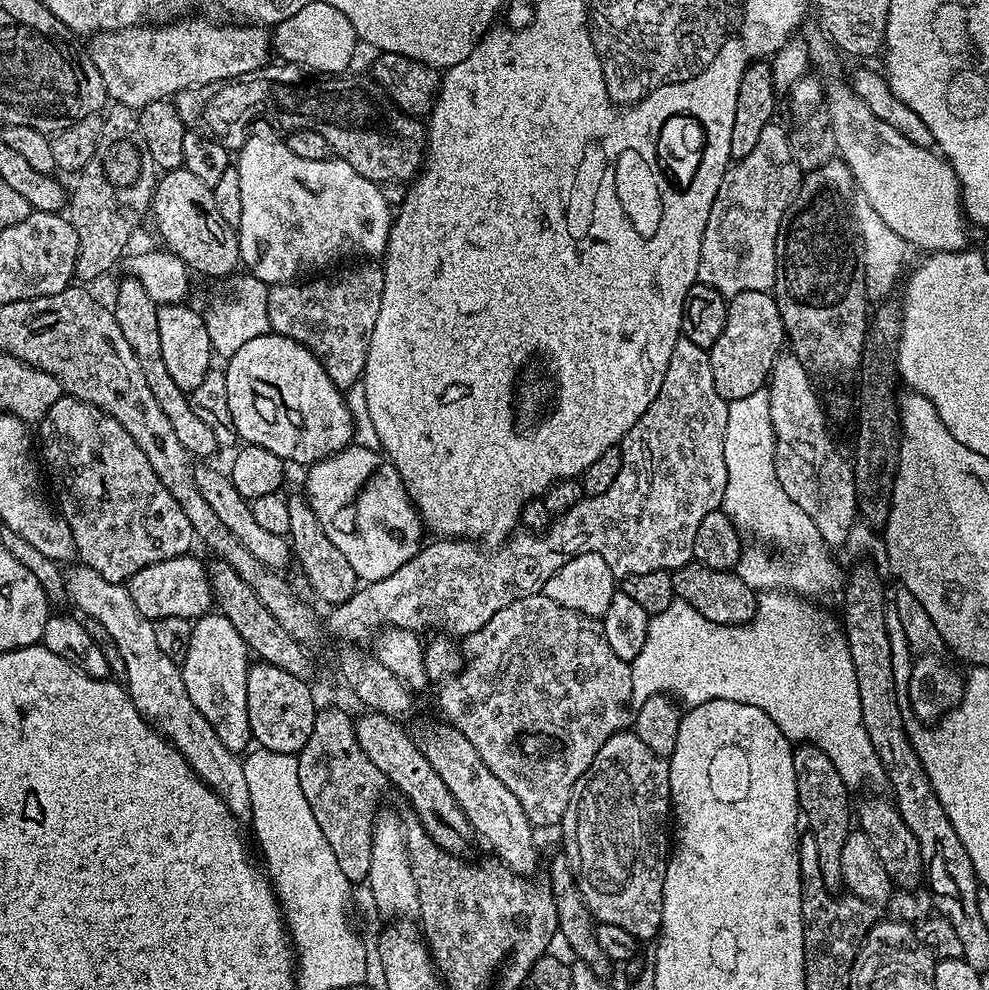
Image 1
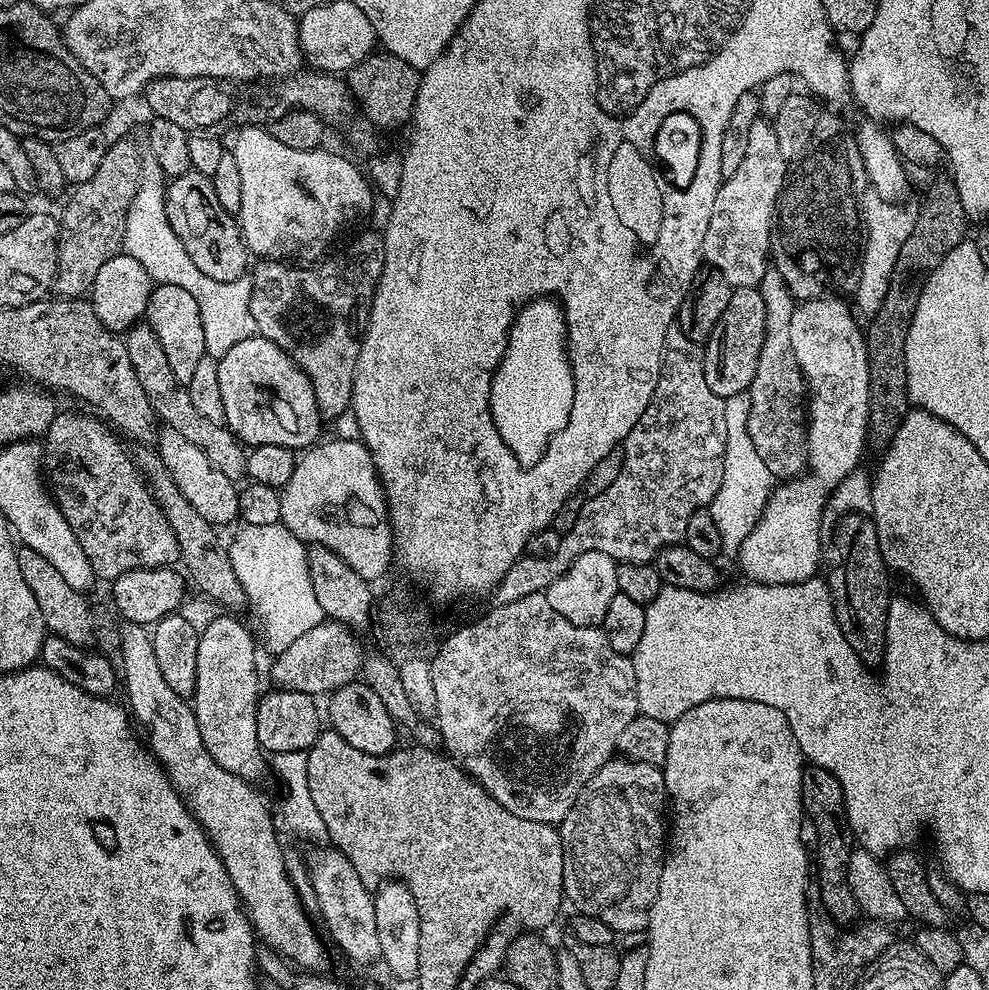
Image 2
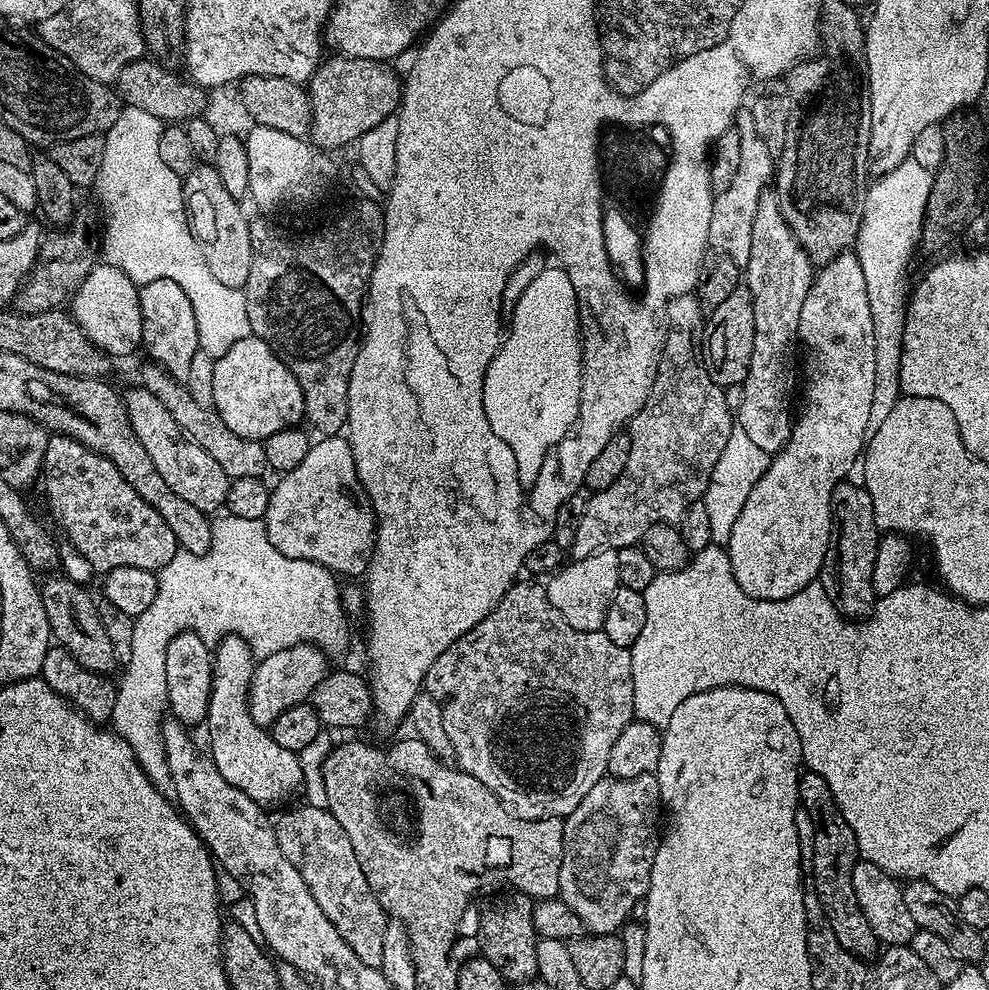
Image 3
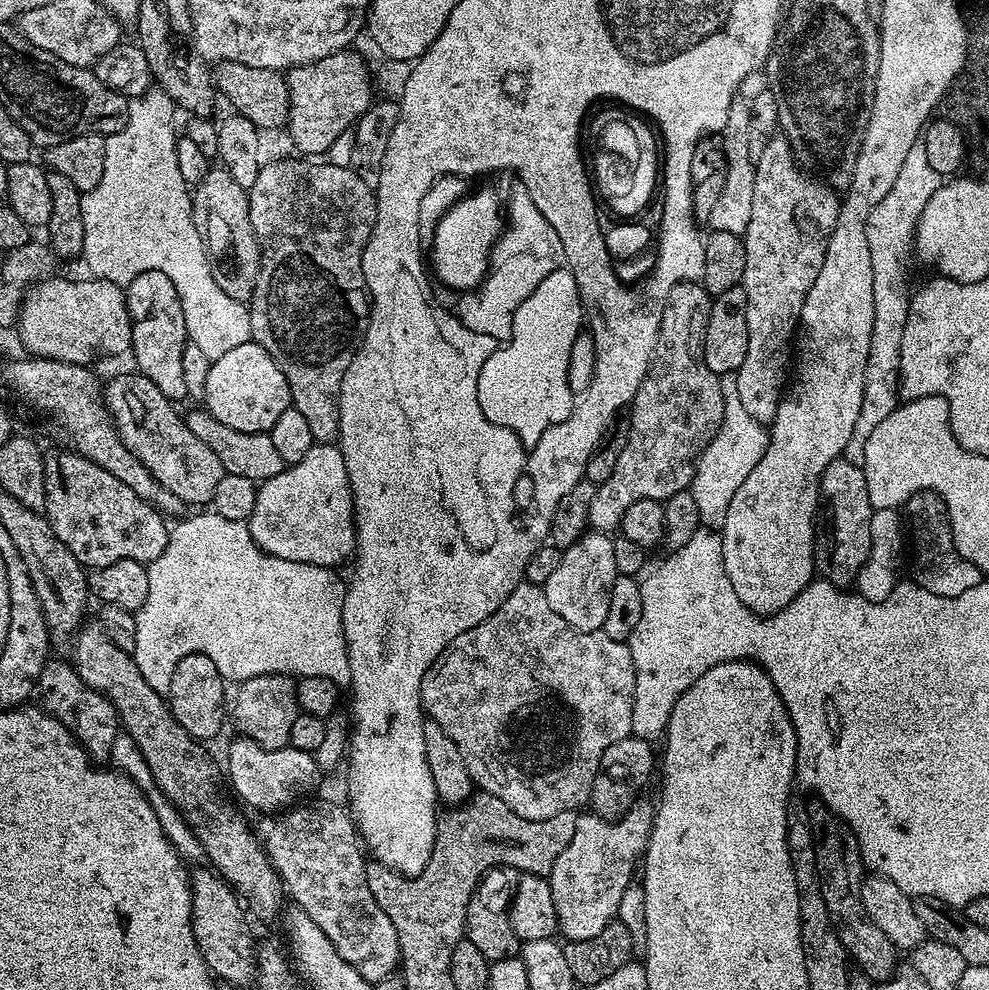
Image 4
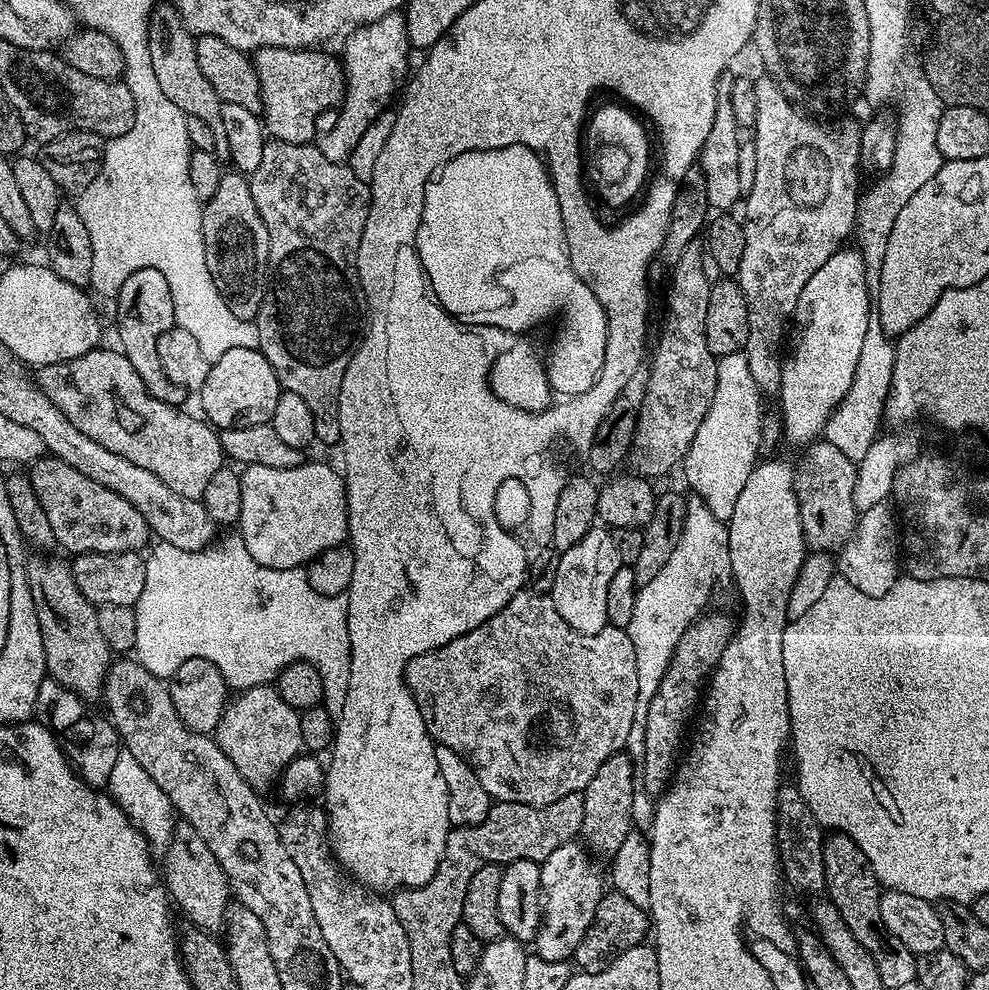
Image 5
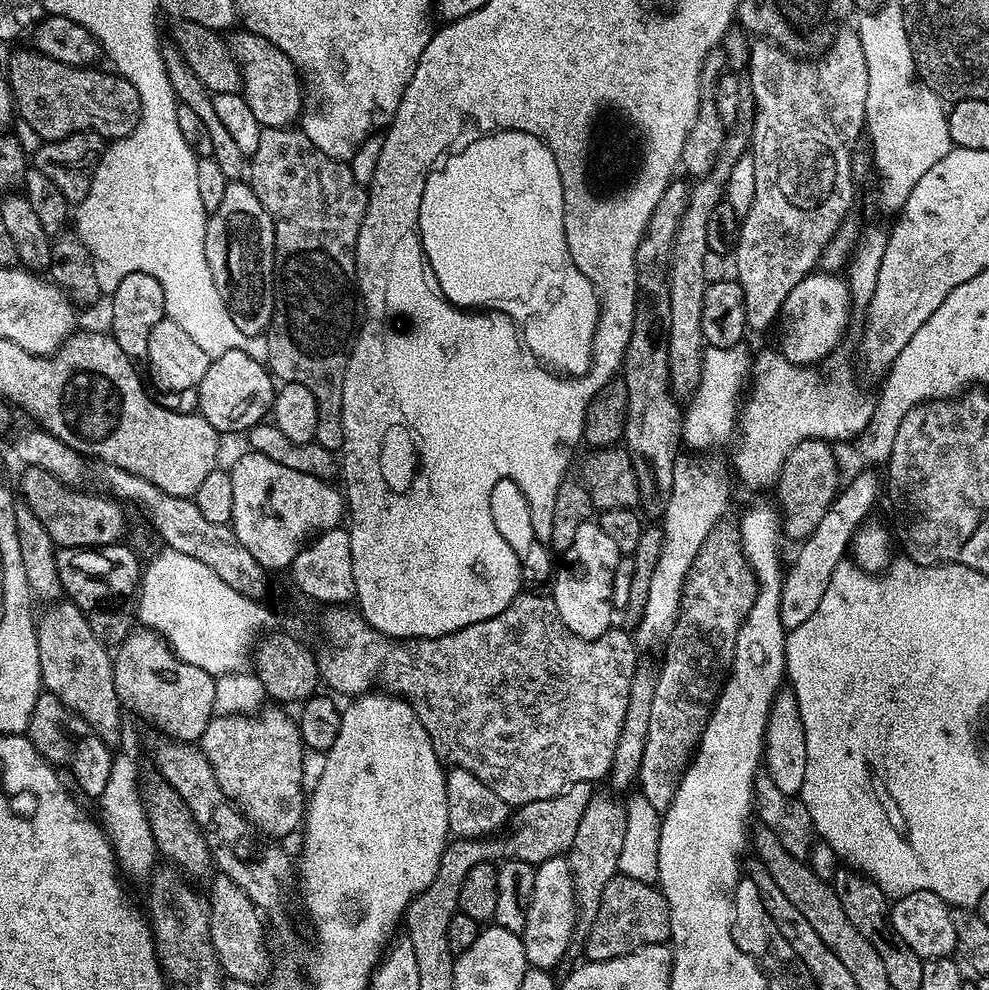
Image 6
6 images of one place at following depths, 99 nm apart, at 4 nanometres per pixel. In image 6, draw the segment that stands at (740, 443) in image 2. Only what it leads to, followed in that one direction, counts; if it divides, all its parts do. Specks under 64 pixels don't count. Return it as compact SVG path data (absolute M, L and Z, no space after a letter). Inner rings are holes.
M743 343L732 348L709 348L704 350L704 365L700 385L691 397L692 405L682 416L682 440L692 448L716 448L738 432L738 405L741 403L740 391L745 391L750 380L753 357L748 356Z

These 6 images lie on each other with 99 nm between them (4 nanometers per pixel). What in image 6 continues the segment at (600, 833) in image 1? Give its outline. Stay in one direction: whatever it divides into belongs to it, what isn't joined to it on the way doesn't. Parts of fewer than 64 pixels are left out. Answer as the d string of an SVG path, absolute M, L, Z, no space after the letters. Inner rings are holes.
M555 856L535 865L535 870L534 890L530 890L522 939L529 965L533 968L552 970L567 952L572 942L572 931L578 928L576 891L572 881L572 871L564 856Z

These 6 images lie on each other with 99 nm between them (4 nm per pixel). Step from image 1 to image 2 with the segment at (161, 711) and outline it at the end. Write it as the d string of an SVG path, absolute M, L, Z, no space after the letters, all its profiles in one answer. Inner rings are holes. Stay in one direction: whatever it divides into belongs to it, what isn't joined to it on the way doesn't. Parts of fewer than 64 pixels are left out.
M124 622L120 625L120 633L124 655L122 688L128 691L127 707L137 725L145 724L148 727L147 747L157 762L164 767L165 774L175 786L176 793L188 805L192 817L204 827L208 839L216 847L216 853L222 858L222 866L226 866L226 874L230 874L230 882L240 895L246 915L252 921L257 937L263 943L265 940L274 951L281 952L286 959L301 964L304 967L301 969L315 969L312 967L324 956L324 944L320 941L311 918L304 913L302 897L288 876L289 865L284 862L284 852L280 849L281 837L278 835L273 813L271 811L268 813L263 798L252 789L255 787L249 781L238 778L238 774L230 774L230 770L222 770L222 766L218 766L218 762L210 758L210 750L206 750L202 742L202 734L198 730L196 714L192 711L191 703L185 697L174 694L174 690L170 690L170 686L166 683L166 678L162 678L158 658L154 658L154 646L149 629L142 624Z

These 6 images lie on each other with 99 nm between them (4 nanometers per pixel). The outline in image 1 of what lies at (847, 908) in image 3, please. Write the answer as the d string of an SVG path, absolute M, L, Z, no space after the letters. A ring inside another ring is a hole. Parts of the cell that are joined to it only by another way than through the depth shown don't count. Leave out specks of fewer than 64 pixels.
M797 743L792 749L794 758L794 778L798 786L798 802L803 819L808 820L810 834L814 842L818 842L818 866L815 871L825 884L827 891L839 893L844 888L842 878L842 846L846 846L846 838L854 828L854 808L848 805L850 789L842 782L842 774L834 770L834 762L818 750L813 744Z

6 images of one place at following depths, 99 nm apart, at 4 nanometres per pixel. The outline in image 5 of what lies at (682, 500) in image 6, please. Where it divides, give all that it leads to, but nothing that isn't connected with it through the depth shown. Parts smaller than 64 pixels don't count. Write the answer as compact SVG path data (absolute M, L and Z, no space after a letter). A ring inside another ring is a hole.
M698 498L689 499L684 510L684 529L678 538L678 546L674 546L674 554L670 554L670 562L666 562L666 566L658 570L655 578L650 578L650 582L639 585L634 602L634 614L630 614L630 622L626 629L630 642L634 642L634 658L638 658L638 702L634 710L634 718L637 722L647 718L650 702L658 690L660 679L670 666L670 658L682 634L705 611L703 608L707 606L708 599L712 596L712 587L716 584L716 563L719 560L721 563L727 547L727 523L710 514L710 510Z

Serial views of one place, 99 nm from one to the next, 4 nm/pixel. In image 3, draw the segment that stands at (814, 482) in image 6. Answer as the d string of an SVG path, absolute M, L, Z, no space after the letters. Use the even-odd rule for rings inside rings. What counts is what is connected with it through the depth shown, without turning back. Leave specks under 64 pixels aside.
M841 482L832 491L832 519L834 539L828 544L828 553L818 577L830 602L845 618L864 618L873 611L878 599L872 588L875 562L878 558L882 533L876 526L872 495L859 483Z

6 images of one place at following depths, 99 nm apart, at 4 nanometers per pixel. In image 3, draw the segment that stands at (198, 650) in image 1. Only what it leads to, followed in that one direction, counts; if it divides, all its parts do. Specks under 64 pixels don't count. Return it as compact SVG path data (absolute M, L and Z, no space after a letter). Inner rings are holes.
M226 636L215 645L212 658L212 693L206 721L207 751L214 766L218 766L218 774L222 774L222 778L226 778L230 786L238 786L238 790L242 790L246 798L254 798L260 808L280 810L289 803L287 800L296 791L301 791L304 783L303 768L297 753L282 750L282 746L274 742L271 731L258 726L254 718L250 718L248 691L253 667L253 652L242 638Z

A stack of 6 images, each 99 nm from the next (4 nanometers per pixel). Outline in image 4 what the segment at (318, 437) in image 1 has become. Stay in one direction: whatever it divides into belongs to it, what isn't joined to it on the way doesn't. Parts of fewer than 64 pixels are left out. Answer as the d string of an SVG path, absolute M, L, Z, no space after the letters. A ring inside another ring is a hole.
M249 342L234 346L234 350L212 361L206 374L202 404L211 416L218 418L218 422L230 426L230 430L271 433L282 410L292 407L292 395L286 374L282 374L274 358L270 358L270 354L262 350L262 346Z

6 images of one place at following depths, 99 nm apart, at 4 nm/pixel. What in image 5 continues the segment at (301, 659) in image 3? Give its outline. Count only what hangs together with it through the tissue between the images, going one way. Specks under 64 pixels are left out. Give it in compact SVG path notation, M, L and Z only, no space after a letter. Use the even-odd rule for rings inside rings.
M271 683L245 688L233 695L224 705L214 739L226 758L240 771L242 778L253 786L261 786L267 780L275 781L284 767L301 755L304 748L300 712L286 706Z

